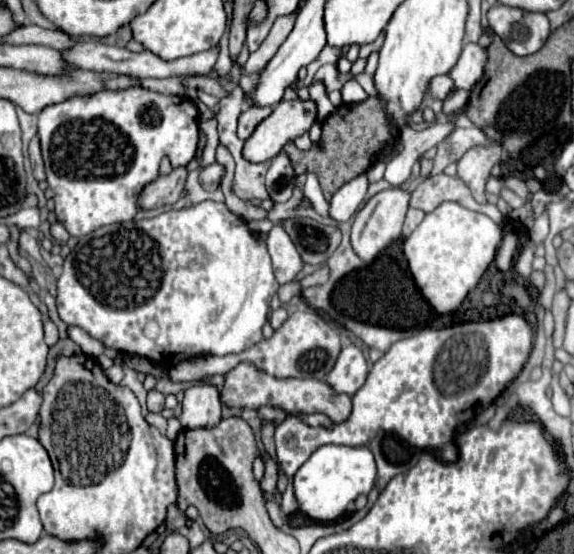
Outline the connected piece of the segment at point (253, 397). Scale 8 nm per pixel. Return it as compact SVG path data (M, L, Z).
M240 363L230 373L226 373L226 389L220 393L222 403L236 407L258 409L260 405L274 405L292 413L326 413L332 421L344 423L352 413L352 401L348 395L334 395L324 381L316 379L274 379L258 371L252 363Z

